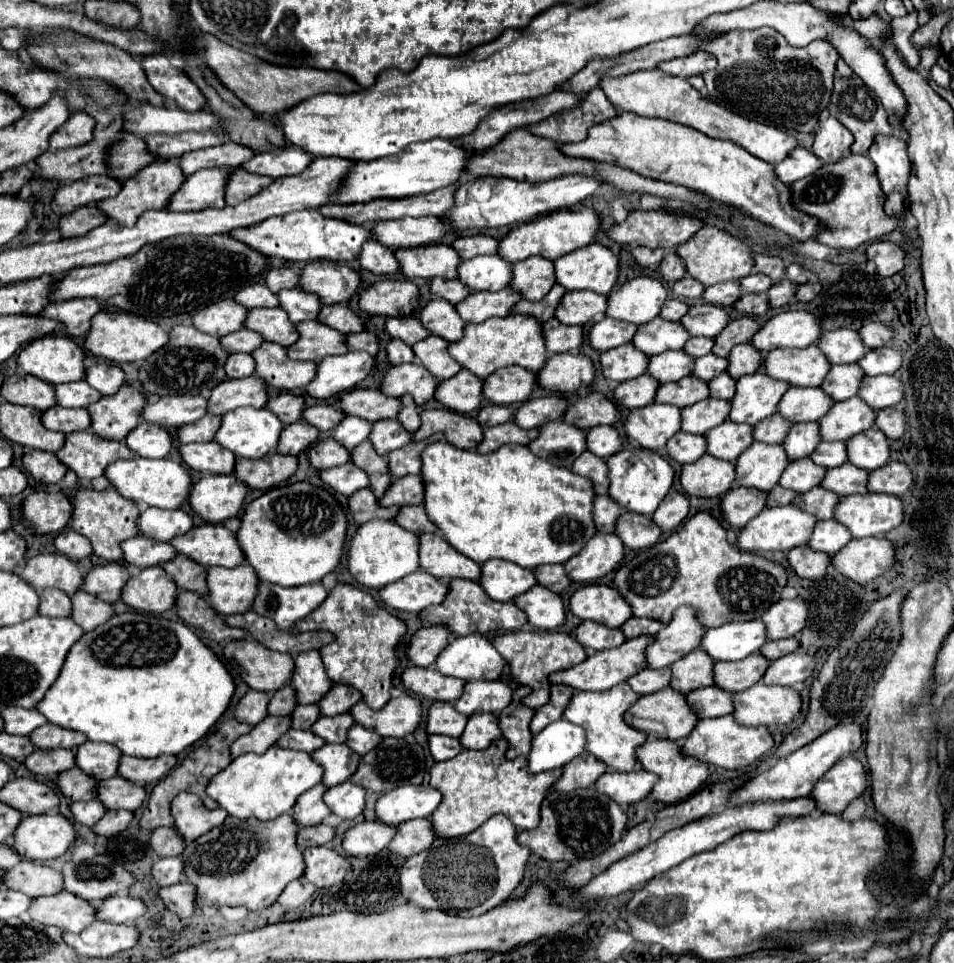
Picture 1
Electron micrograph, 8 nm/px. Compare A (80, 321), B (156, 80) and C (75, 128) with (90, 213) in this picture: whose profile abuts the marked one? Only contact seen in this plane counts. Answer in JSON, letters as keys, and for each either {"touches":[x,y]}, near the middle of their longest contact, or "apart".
{"A":"apart","B":"apart","C":"apart"}

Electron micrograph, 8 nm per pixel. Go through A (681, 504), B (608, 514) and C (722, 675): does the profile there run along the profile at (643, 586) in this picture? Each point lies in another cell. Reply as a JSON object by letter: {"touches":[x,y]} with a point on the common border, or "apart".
{"A":{"touches":[680,525]},"B":"apart","C":"apart"}

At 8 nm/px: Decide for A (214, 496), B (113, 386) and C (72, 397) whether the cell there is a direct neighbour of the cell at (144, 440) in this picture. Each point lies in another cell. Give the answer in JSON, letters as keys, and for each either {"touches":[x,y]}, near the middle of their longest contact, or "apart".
{"A":"apart","B":"apart","C":"apart"}

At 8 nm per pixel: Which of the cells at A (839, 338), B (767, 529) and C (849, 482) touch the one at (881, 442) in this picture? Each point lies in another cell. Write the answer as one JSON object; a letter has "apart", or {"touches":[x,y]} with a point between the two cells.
{"A":"apart","B":"apart","C":{"touches":[858,467]}}

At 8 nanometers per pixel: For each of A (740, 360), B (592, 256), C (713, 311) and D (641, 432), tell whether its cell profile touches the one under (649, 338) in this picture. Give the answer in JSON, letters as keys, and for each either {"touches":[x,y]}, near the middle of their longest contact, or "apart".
{"A":"apart","B":"apart","C":{"touches":[685,329]},"D":"apart"}

